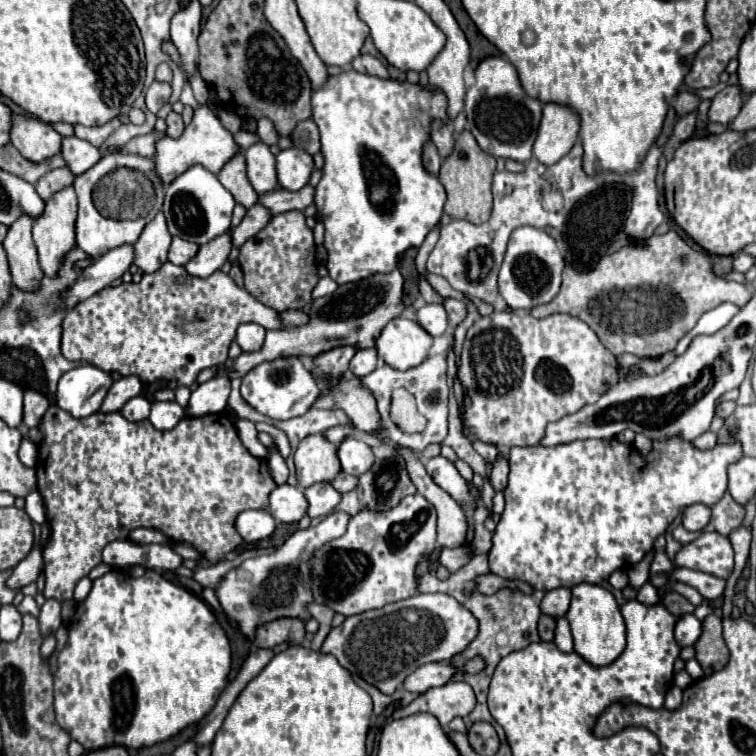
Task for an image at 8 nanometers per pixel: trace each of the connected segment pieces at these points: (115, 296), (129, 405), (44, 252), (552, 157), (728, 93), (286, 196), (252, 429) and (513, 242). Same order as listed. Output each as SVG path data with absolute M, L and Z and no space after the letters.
M166 262L166 264L162 264L160 270L156 270L154 274L144 274L138 284L130 282L130 284L108 286L108 288L100 290L98 294L86 298L86 300L82 300L82 302L78 302L78 304L66 314L66 318L64 318L64 322L62 322L62 328L64 328L64 330L62 330L62 354L64 354L68 360L88 362L88 364L94 364L94 366L98 366L98 368L102 368L102 370L106 370L106 372L120 372L122 376L136 374L136 376L140 376L140 380L146 382L146 384L164 378L164 380L176 380L176 384L190 386L190 384L196 380L196 376L198 376L200 370L210 368L210 366L220 366L220 364L224 364L224 362L228 360L228 348L230 348L232 340L236 338L236 328L238 328L242 322L258 322L258 324L264 326L266 330L284 328L282 318L280 318L280 314L278 314L274 308L264 306L264 304L258 302L252 294L248 294L244 288L236 286L234 280L232 280L228 274L224 274L222 270L216 270L216 272L214 272L212 276L208 276L208 278L196 278L196 276L188 274L184 266L176 266L176 264L172 264L172 262Z
M136 396L132 400L128 400L122 408L120 408L120 414L130 420L130 422L138 422L138 420L144 420L148 418L148 412L150 412L150 402L144 398L144 396Z
M72 186L64 188L64 192L58 192L52 196L52 200L46 202L46 210L42 216L36 218L32 234L34 234L34 244L38 248L40 256L40 266L46 276L56 278L64 256L76 248L76 216L78 216L78 202L76 202L76 192Z
M546 104L542 110L542 122L538 126L538 136L532 154L542 164L556 164L566 156L578 138L580 120L568 108L560 104Z
M726 86L712 100L710 112L708 112L708 120L728 126L738 116L742 104L744 104L744 98L742 98L740 86Z
M306 184L302 190L296 190L296 192L290 192L290 190L268 192L260 198L260 202L266 208L270 208L273 215L290 212L290 210L304 210L314 202L314 188Z
M238 420L236 422L236 428L238 428L238 434L240 434L240 440L242 444L258 458L266 458L268 452L264 452L264 446L260 444L258 440L258 430L256 430L256 424L250 422L250 420Z
M520 226L510 236L508 250L500 268L500 276L498 276L500 296L512 310L530 310L534 306L546 304L560 290L562 270L564 270L564 258L554 238L550 238L540 228Z

